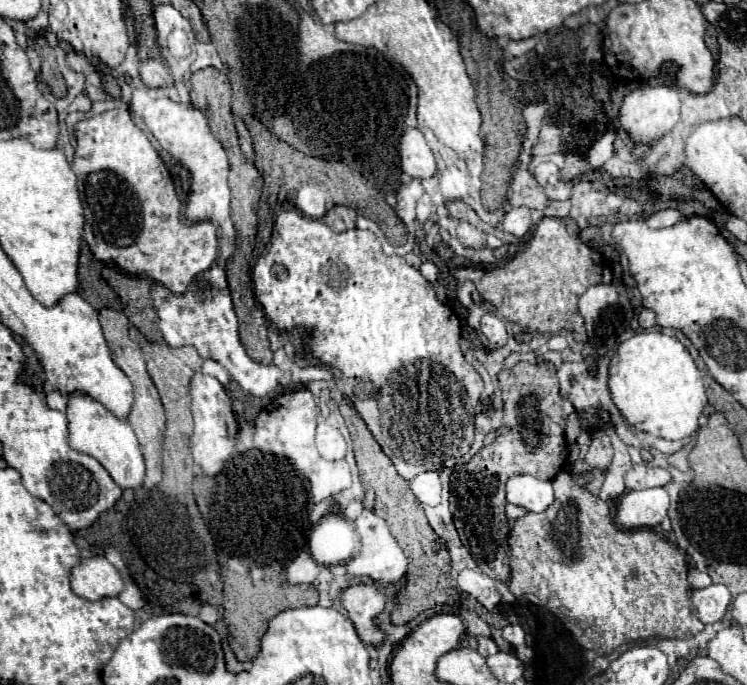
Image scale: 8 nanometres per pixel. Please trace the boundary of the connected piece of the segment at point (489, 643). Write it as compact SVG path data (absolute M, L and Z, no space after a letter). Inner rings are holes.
M477 637L477 643L479 643L477 651L479 651L483 657L493 655L493 653L497 653L497 651L499 651L499 649L497 649L497 645L495 645L495 641L493 641L491 637Z

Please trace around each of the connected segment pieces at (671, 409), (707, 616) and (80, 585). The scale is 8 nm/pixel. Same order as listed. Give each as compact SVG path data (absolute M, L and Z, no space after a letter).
M661 331L633 335L619 345L609 365L611 397L625 419L635 429L671 441L685 439L697 431L697 419L707 405L705 377L713 379L704 361L693 361L685 345Z
M709 585L705 589L695 589L691 597L693 613L699 617L701 623L721 621L729 601L731 601L731 593L725 585Z
M103 555L81 559L71 569L69 581L71 581L73 593L87 601L117 597L125 587L121 573Z

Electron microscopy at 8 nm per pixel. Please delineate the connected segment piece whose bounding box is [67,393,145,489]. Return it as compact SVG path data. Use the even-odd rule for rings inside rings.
M83 393L69 395L67 419L69 419L69 445L75 451L95 457L109 471L111 479L121 489L139 489L143 485L145 461L143 461L141 449L139 449L137 437L127 421L117 419L101 403L93 401L91 397L87 397Z

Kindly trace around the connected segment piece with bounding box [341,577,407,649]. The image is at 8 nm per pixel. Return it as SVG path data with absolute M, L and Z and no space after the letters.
M401 577L397 583L353 583L341 591L341 605L365 645L375 649L383 645L385 633L379 629L377 617L383 613L387 601L405 587L405 583L405 577Z

